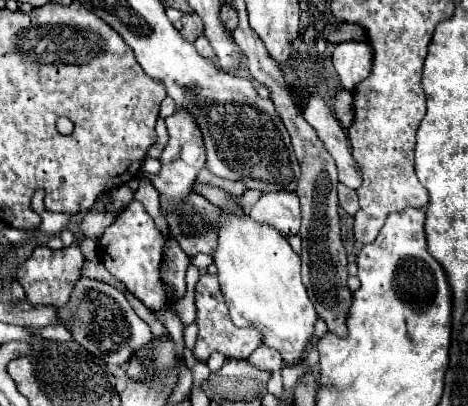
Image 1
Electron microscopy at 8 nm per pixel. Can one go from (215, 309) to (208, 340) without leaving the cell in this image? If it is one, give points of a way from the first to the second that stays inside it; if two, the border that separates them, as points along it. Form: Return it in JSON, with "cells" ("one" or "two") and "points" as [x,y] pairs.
{"cells":"one","points":[[215,332]]}

